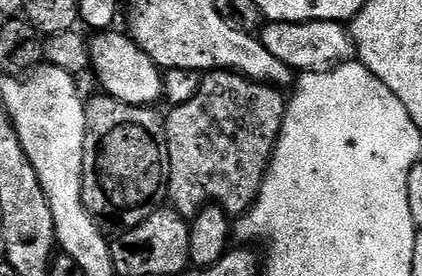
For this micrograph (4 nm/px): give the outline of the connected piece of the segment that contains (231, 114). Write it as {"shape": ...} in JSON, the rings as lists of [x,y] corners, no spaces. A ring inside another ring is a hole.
{"shape":[[[210,71],[201,78],[196,96],[186,105],[167,112],[164,128],[168,146],[167,202],[172,210],[185,217],[197,215],[204,207],[215,205],[230,217],[245,215],[254,205],[268,172],[268,162],[276,148],[284,124],[286,95],[271,83],[248,79],[236,71]]]}

